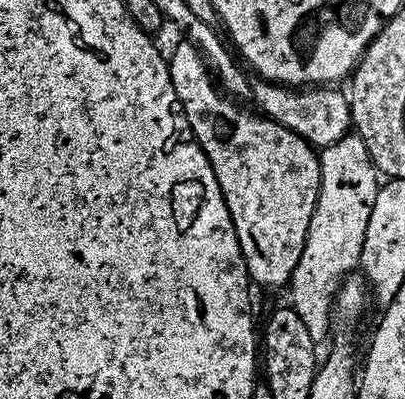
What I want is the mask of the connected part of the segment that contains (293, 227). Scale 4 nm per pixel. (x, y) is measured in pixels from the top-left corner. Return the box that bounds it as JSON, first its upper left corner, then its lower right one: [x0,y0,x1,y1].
[168,40,320,286]

